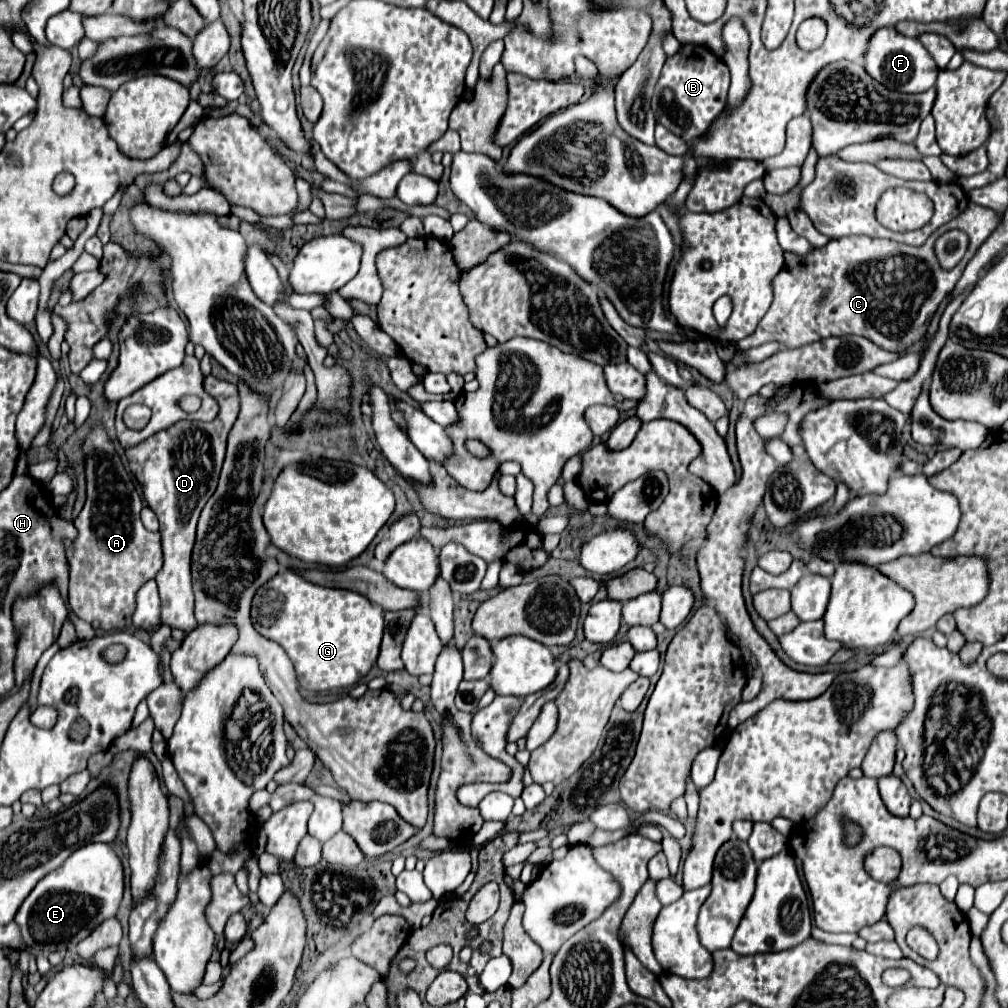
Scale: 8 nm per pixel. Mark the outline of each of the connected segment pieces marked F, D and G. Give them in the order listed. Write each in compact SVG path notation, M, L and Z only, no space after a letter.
M895 27L879 29L873 35L873 39L869 43L869 51L865 55L865 69L879 83L887 85L889 89L903 91L903 93L923 93L923 91L931 89L935 85L937 73L939 73L939 67L935 65L935 61L923 47L923 43L901 35Z
M213 377L213 391L219 391L219 395L215 397L221 409L211 423L179 421L125 451L129 469L131 473L135 473L135 479L143 487L147 505L155 511L161 523L163 567L157 575L161 595L161 621L169 623L171 627L179 627L185 633L197 627L197 621L193 617L191 589L191 547L195 545L197 519L201 509L217 489L219 471L225 459L227 435L239 415L237 385Z
M291 569L277 573L259 589L259 597L279 597L279 617L271 625L259 625L259 633L277 641L289 655L301 689L327 691L357 685L375 665L383 637L383 609L367 597L321 587L305 581Z

